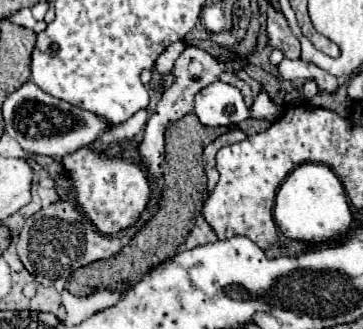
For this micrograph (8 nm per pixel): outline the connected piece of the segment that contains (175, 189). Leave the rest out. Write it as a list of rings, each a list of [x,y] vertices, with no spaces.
[[[195,114],[183,116],[177,124],[175,130],[167,136],[165,140],[165,156],[167,156],[167,172],[165,172],[165,190],[163,190],[163,200],[159,202],[159,210],[155,216],[131,238],[131,242],[113,258],[109,260],[97,260],[93,264],[87,264],[73,272],[69,276],[71,282],[65,284],[69,290],[71,284],[71,294],[75,296],[87,296],[95,290],[125,290],[129,286],[135,286],[145,272],[149,272],[153,266],[171,260],[177,254],[179,244],[185,242],[187,234],[195,226],[195,210],[207,190],[207,178],[203,170],[203,148],[213,142],[217,136],[229,132],[227,126],[217,126],[209,128],[203,126]]]

